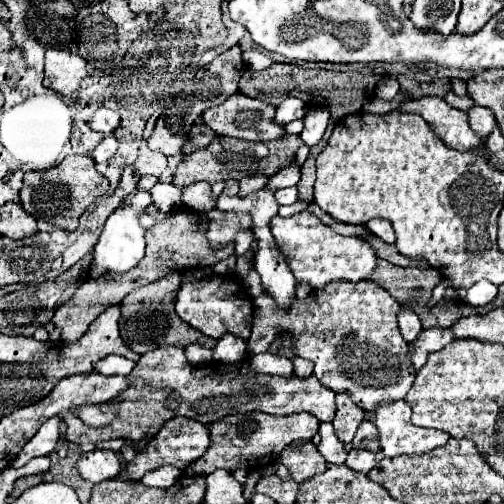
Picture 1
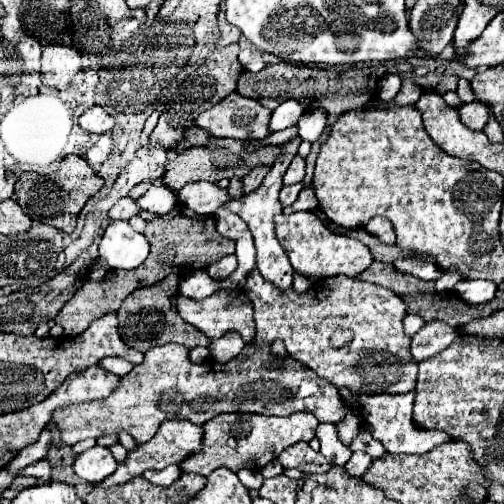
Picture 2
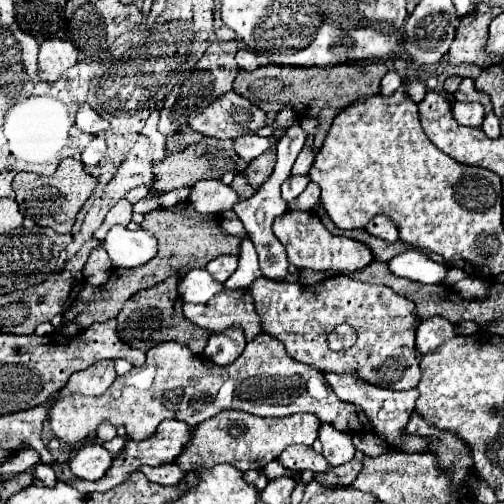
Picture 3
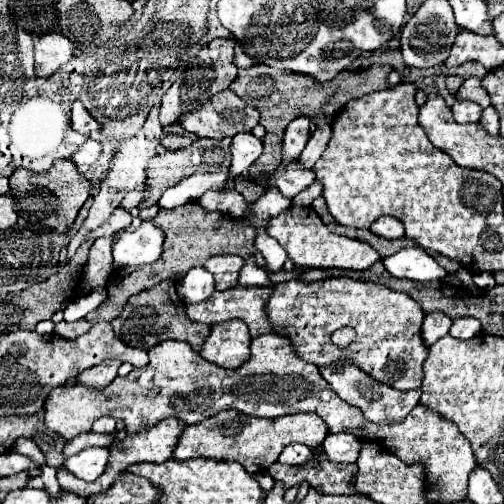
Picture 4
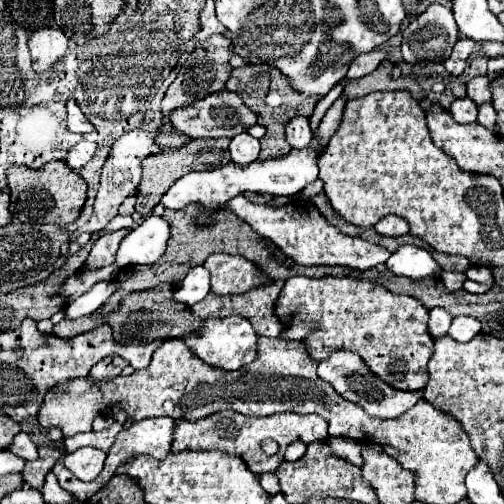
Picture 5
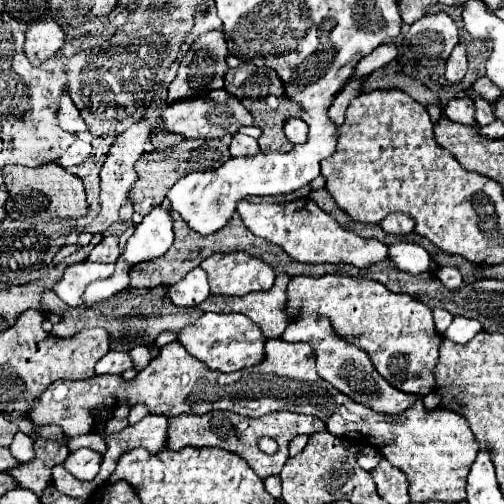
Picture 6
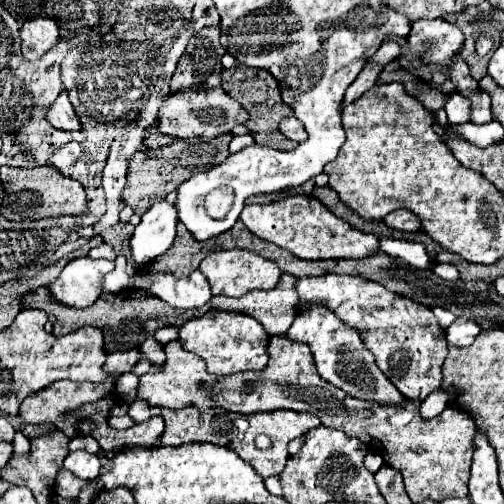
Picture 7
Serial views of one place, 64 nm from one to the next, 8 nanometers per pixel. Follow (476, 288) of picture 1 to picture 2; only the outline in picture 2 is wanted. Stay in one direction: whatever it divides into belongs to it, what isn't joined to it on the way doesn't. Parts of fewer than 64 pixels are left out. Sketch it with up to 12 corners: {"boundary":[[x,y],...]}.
{"boundary":[[460,280],[454,292],[468,304],[495,297],[488,280]]}

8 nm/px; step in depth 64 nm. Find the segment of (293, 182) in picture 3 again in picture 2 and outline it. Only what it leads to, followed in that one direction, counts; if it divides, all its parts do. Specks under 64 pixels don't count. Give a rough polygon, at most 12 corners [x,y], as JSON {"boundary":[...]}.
{"boundary":[[302,182],[282,188],[282,204],[294,204],[300,190]]}

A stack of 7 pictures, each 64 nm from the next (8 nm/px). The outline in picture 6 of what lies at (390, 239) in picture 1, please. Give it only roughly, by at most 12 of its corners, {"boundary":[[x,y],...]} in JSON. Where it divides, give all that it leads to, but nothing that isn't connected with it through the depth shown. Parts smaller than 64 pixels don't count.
{"boundary":[[402,212],[380,222],[390,234],[414,232],[416,222]]}

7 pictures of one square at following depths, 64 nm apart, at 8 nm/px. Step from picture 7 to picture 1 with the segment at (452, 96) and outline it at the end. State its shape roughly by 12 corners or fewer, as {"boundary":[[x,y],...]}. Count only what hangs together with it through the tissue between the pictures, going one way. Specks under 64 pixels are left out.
{"boundary":[[472,106],[468,124],[482,138],[488,138],[496,120],[492,110]]}

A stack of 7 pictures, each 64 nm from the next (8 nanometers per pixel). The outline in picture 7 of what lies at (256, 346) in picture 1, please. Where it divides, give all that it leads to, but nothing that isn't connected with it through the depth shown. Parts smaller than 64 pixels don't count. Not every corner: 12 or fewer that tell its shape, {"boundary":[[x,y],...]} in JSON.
{"boundary":[[360,276],[300,278],[402,396],[440,390],[448,342],[428,306]]}

